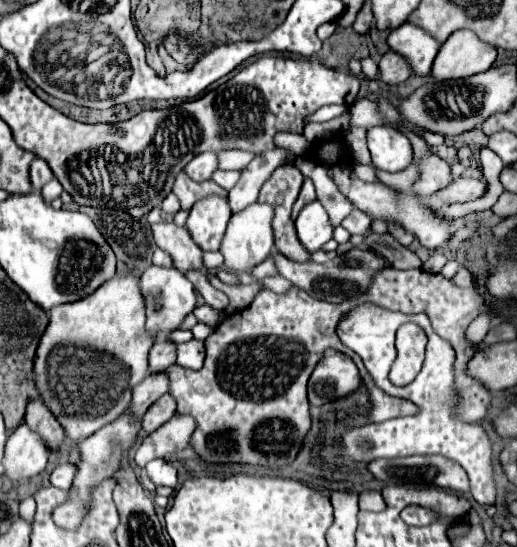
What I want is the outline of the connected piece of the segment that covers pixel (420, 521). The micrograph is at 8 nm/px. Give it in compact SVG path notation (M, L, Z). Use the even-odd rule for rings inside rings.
M414 504L412 506L406 506L400 516L410 526L426 526L426 524L430 524L430 522L436 520L436 514L432 510L426 510L426 508L414 506Z

